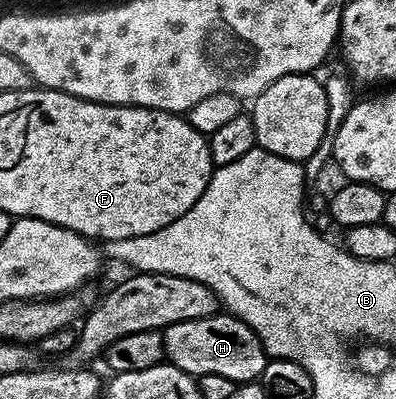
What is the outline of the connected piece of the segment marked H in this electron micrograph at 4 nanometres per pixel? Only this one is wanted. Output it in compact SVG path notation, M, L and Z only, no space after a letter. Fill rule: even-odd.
M219 311L214 316L204 319L172 323L161 336L166 348L165 360L180 371L189 373L195 379L204 375L224 375L224 379L232 379L236 383L254 383L261 378L268 360L268 354L262 345L262 340L240 318L231 317L225 311Z

